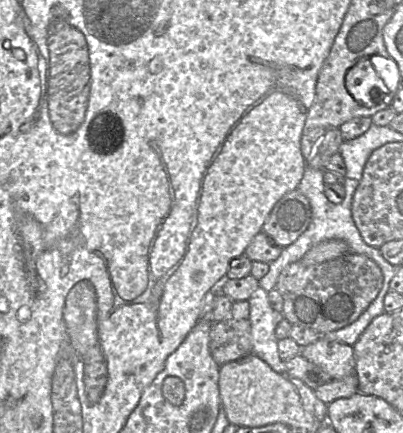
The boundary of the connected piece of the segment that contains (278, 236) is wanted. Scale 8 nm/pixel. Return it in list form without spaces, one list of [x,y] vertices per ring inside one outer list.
[[[294,190],[275,204],[262,231],[273,243],[285,248],[307,230],[311,220],[312,211],[308,199]]]

